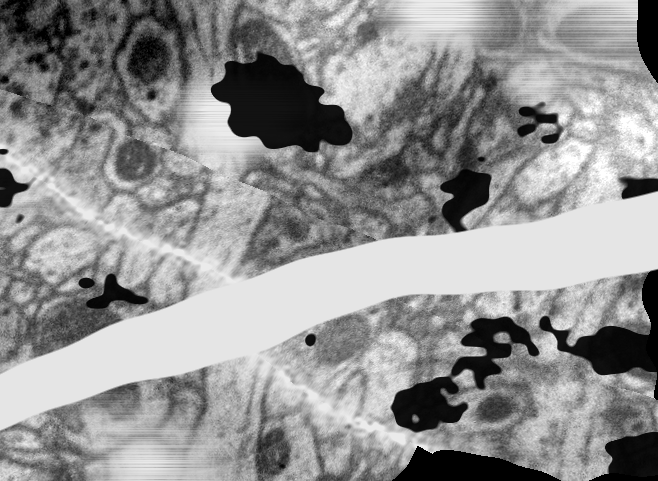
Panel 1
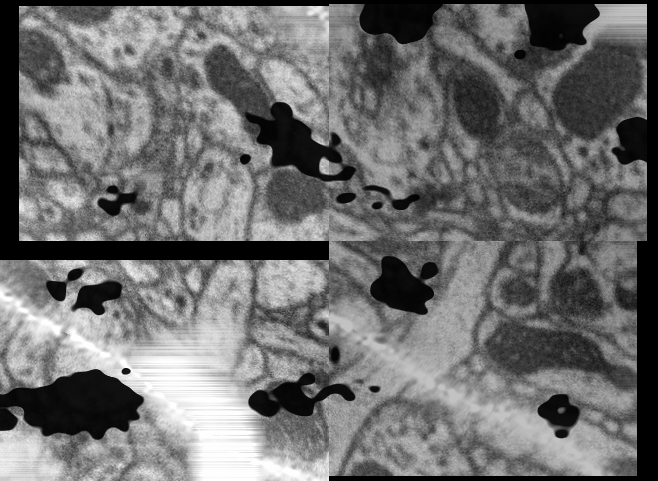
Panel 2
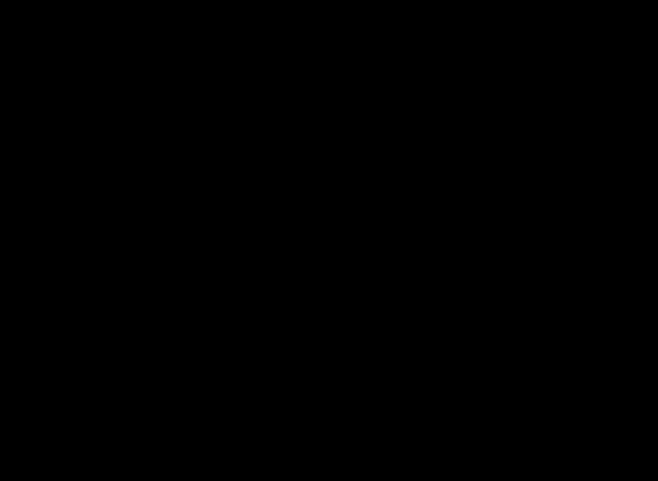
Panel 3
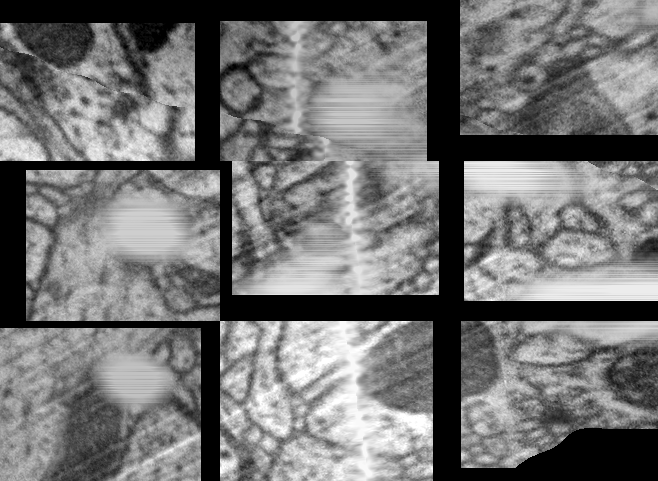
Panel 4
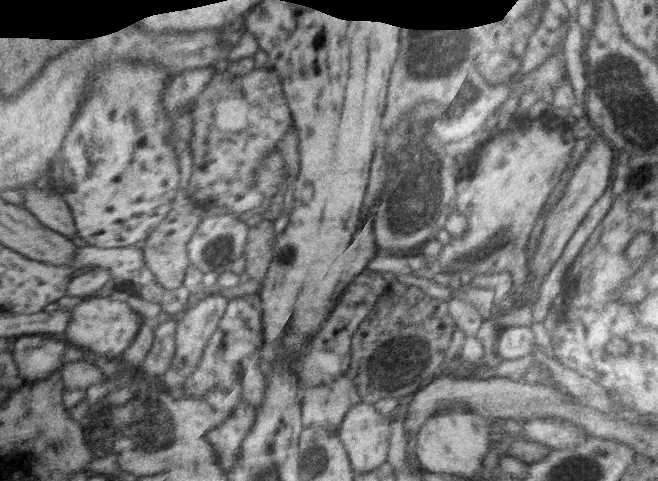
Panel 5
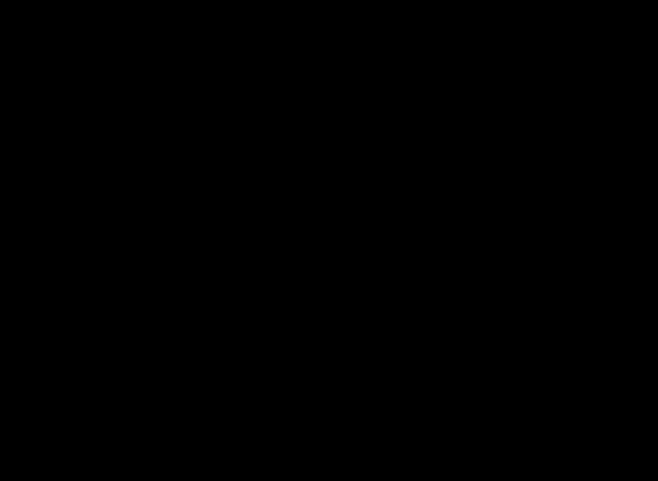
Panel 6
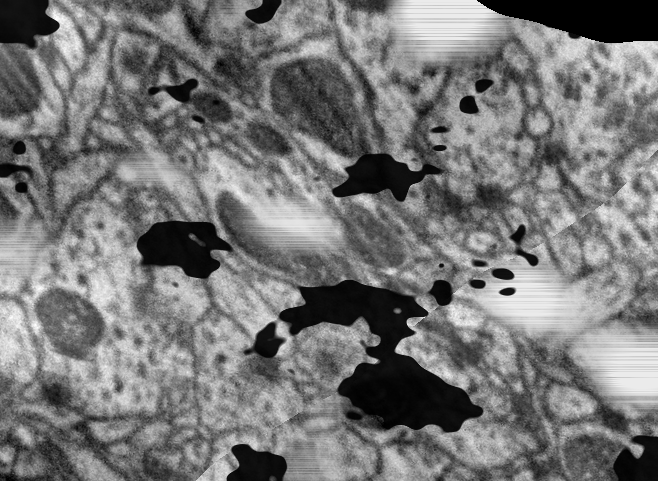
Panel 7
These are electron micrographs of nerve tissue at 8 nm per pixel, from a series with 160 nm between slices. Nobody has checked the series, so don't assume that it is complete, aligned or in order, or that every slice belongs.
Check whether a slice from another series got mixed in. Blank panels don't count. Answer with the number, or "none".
4

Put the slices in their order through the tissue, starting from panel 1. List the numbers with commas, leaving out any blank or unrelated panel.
1, 5, 7, 2

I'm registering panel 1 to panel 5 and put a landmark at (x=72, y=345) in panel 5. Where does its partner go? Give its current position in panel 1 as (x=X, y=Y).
(x=16, y=276)

